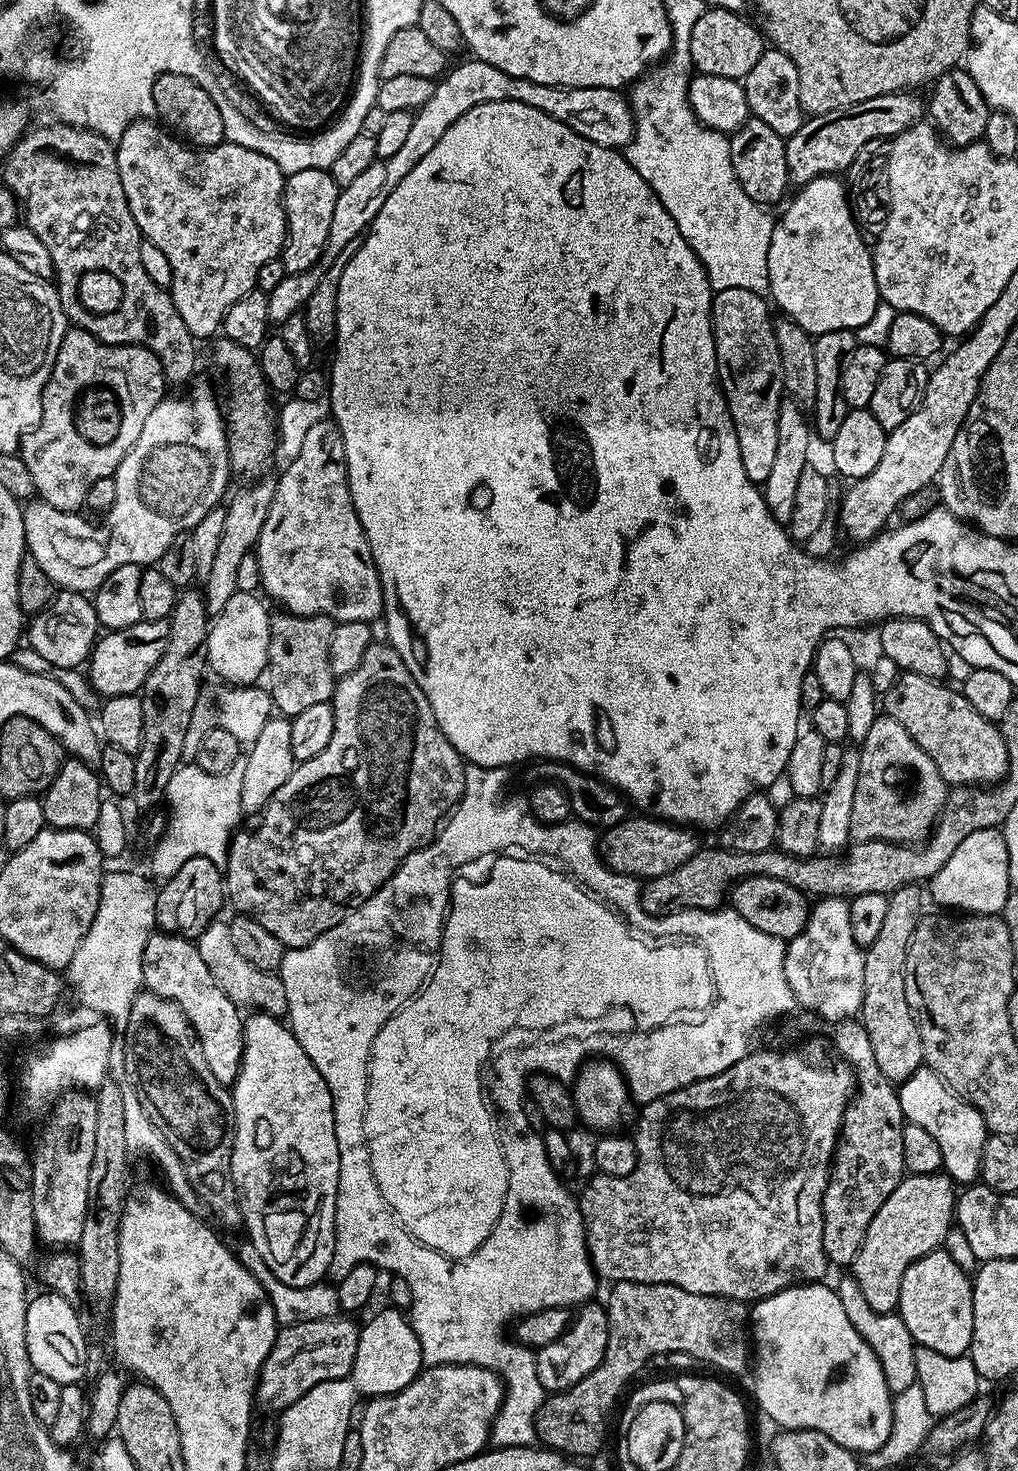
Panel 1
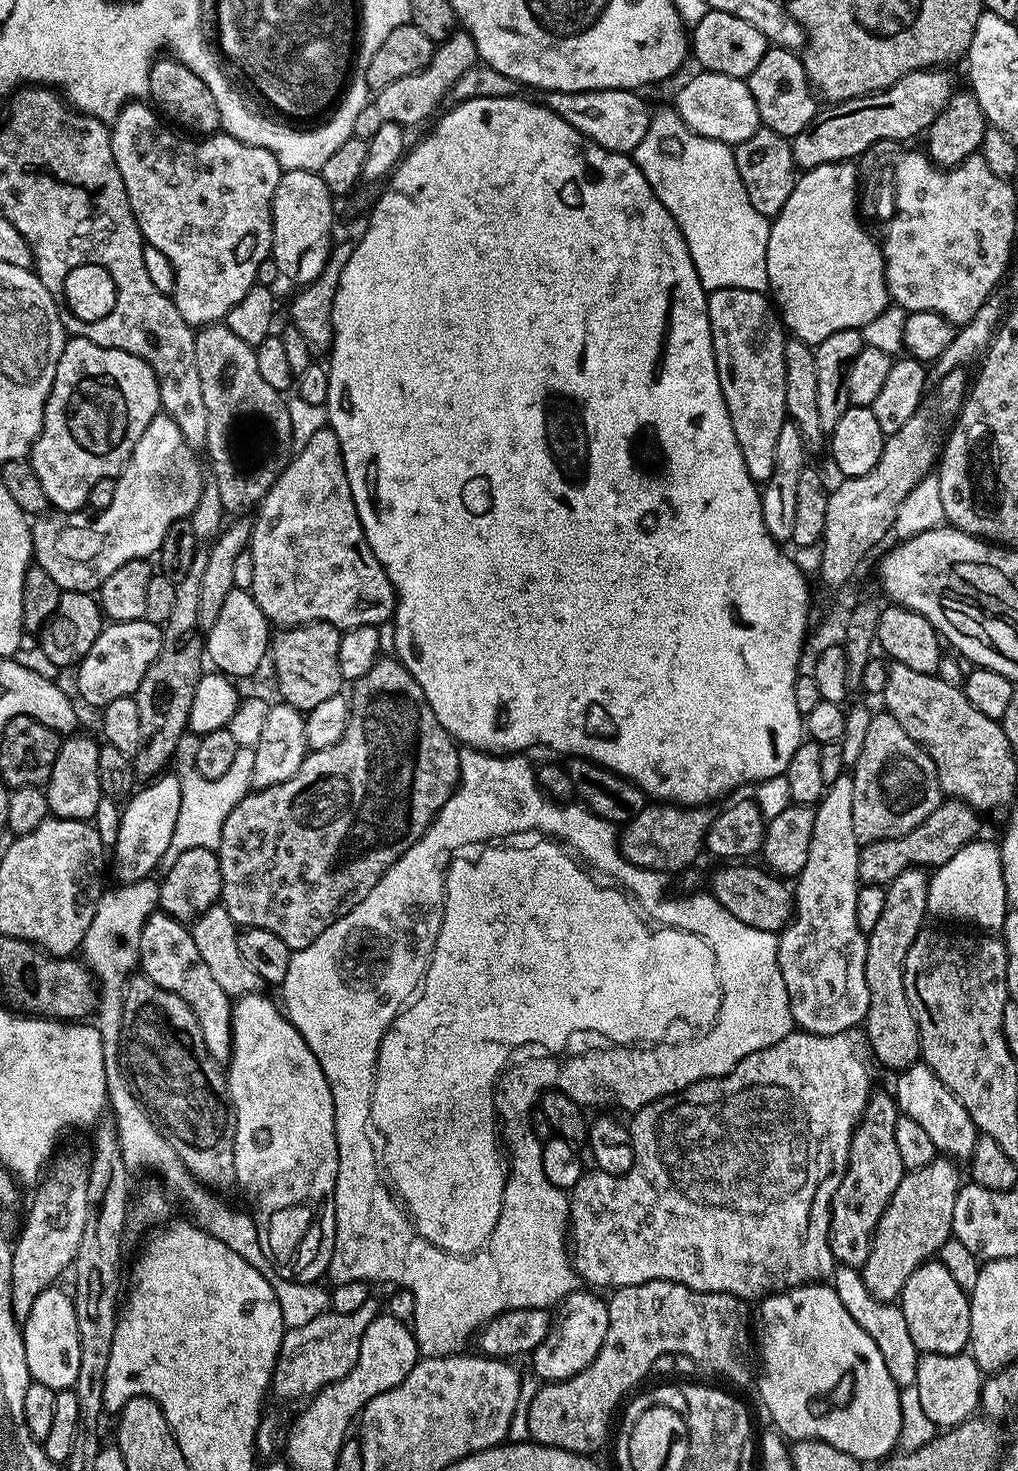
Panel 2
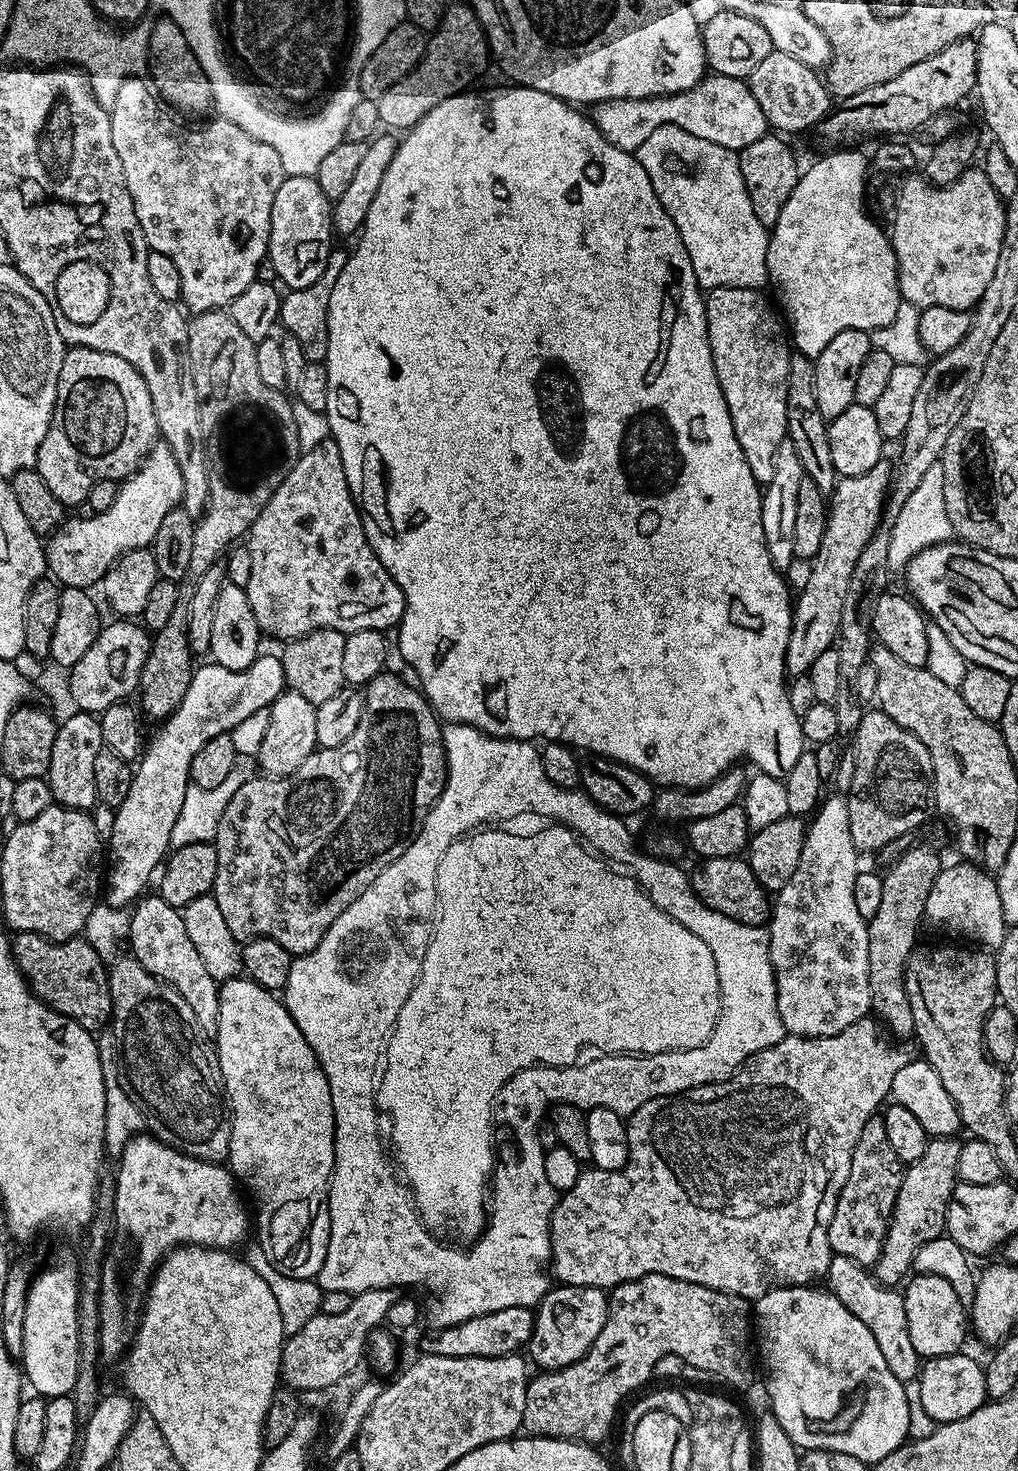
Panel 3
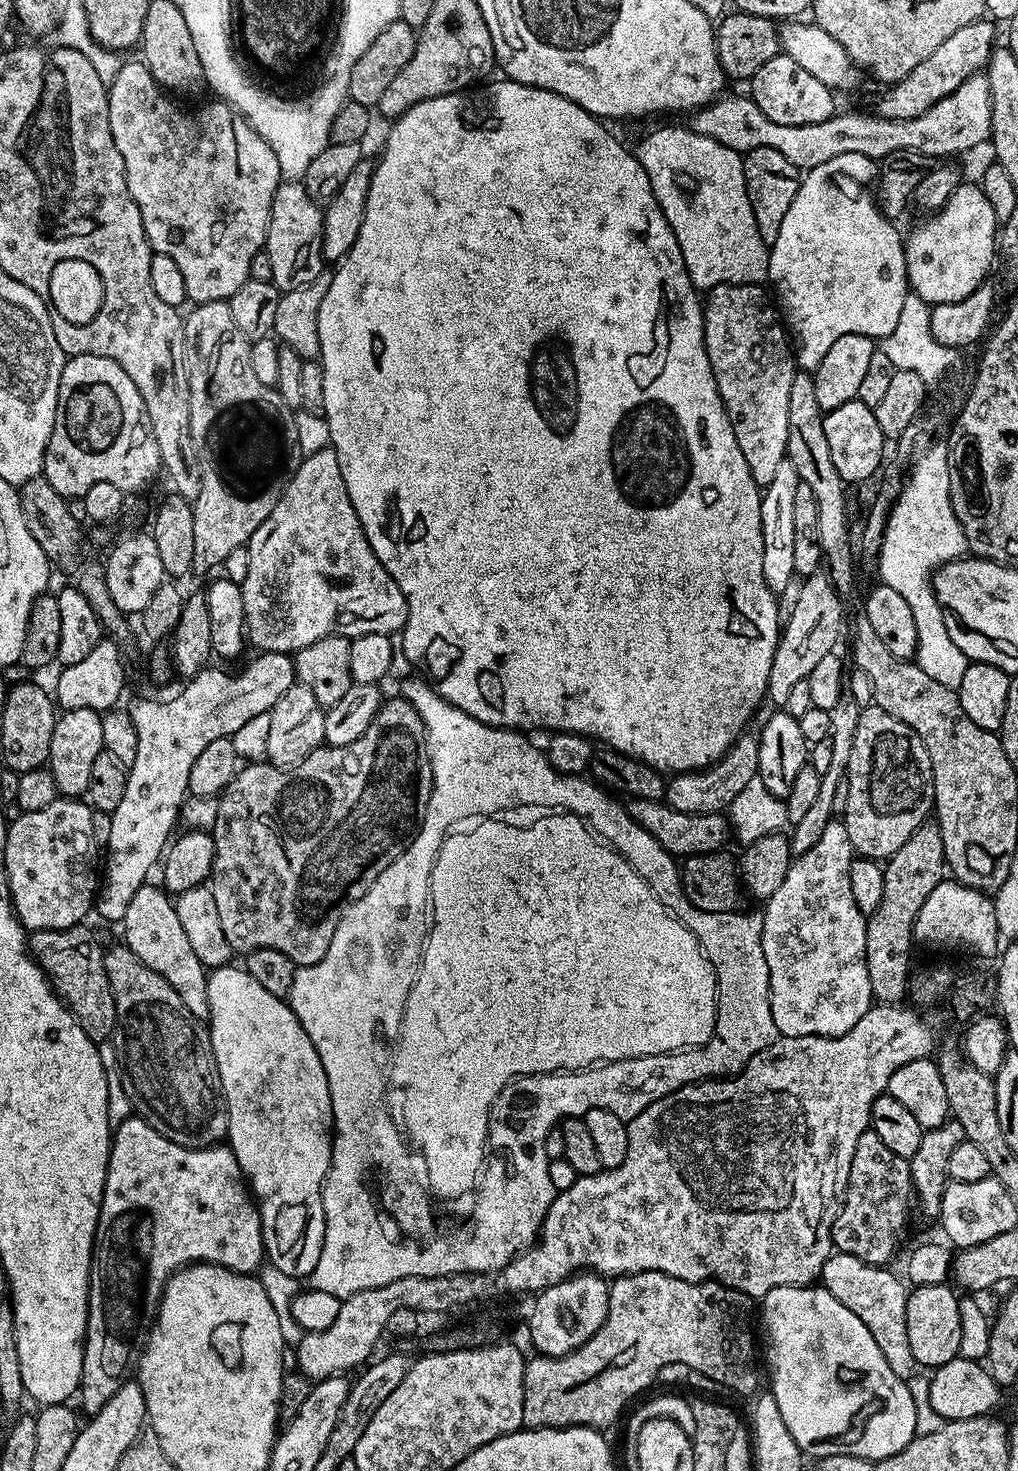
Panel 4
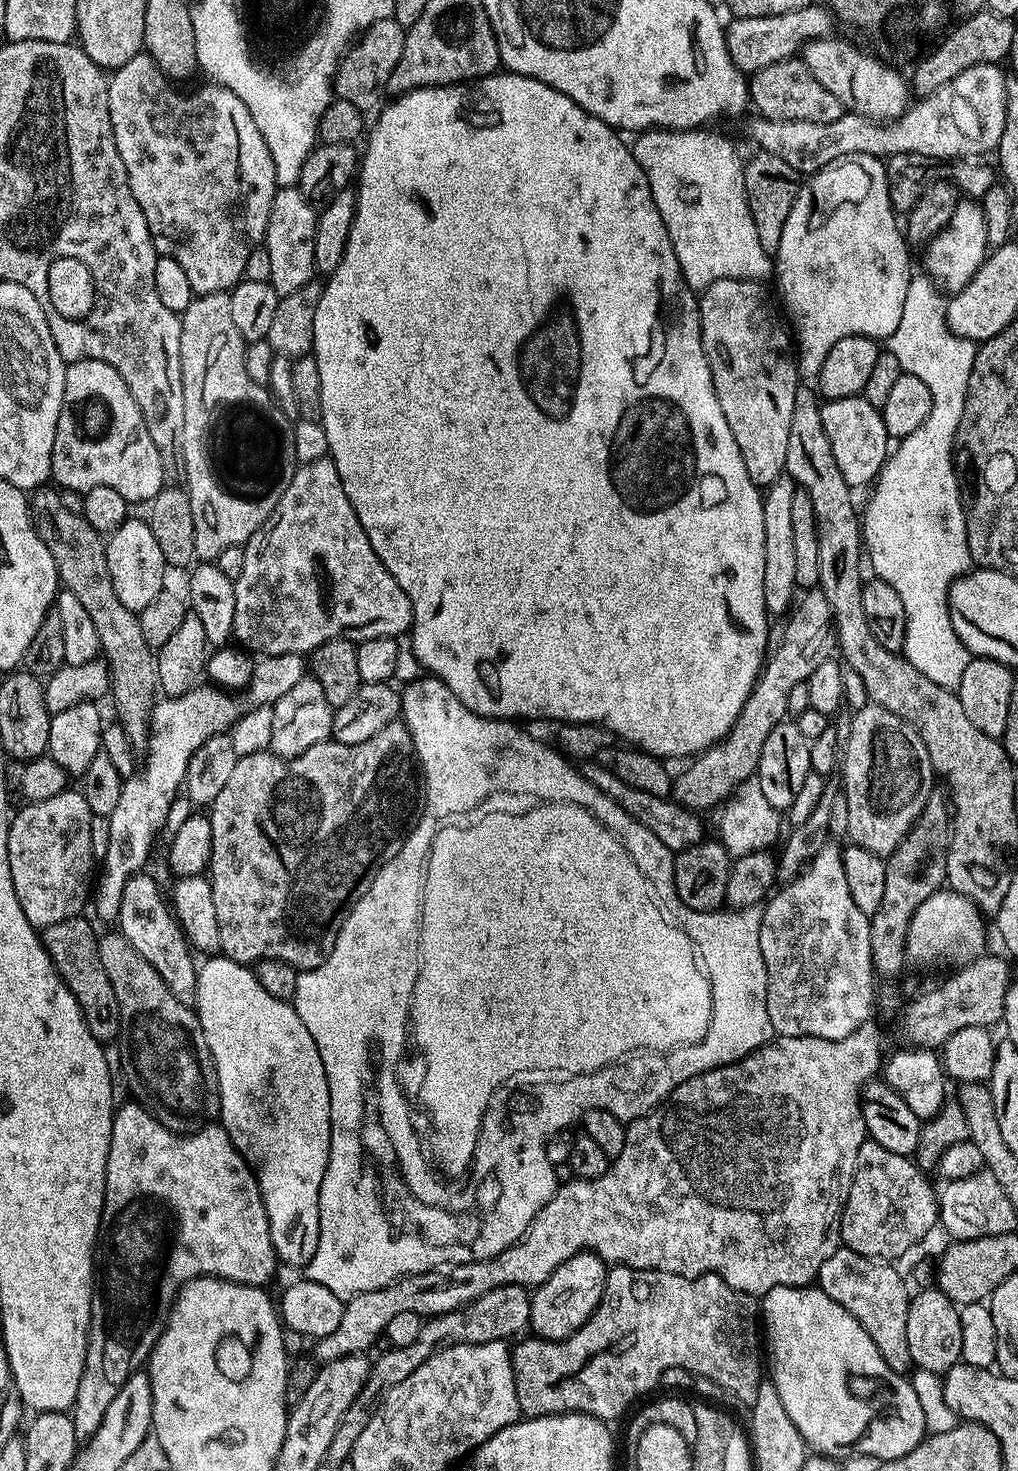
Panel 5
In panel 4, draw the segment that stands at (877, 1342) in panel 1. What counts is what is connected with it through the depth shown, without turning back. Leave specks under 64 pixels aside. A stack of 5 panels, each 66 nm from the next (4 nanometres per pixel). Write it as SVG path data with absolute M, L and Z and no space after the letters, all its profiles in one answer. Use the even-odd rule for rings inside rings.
M833 1251L827 1262L822 1266L819 1279L822 1286L846 1310L858 1314L862 1322L866 1322L866 1330L874 1342L878 1342L878 1350L882 1350L882 1358L886 1358L890 1370L902 1377L909 1377L917 1371L918 1365L914 1358L914 1350L910 1350L910 1338L906 1334L906 1302L909 1289L905 1281L900 1280L892 1272L887 1272L887 1267L878 1264L867 1264L862 1258L854 1258L854 1254Z

